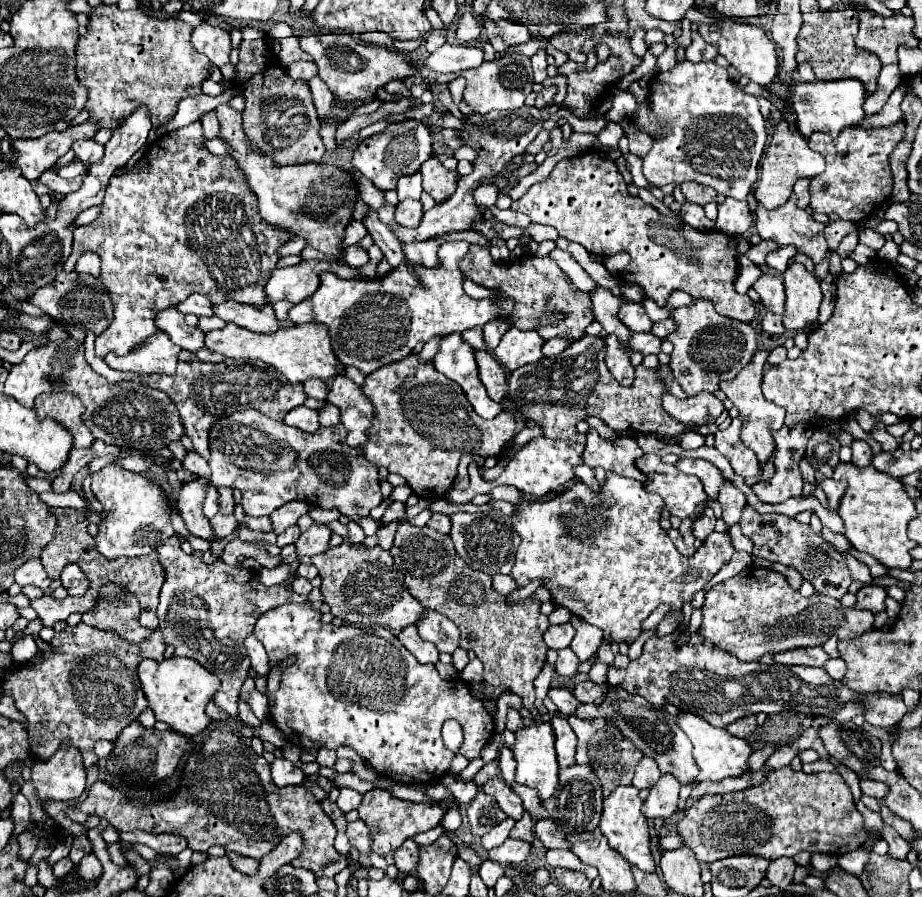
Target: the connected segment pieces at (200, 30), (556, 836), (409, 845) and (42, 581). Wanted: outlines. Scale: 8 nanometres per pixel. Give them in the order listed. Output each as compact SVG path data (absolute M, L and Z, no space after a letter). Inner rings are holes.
M198 25L192 31L192 45L196 51L204 53L214 65L226 65L230 55L230 33L222 27L212 25Z
M540 819L534 825L536 837L542 841L546 849L570 849L570 843L566 841L566 835L556 831L554 823L550 819Z
M406 839L400 845L400 849L394 851L394 865L402 873L410 873L410 871L416 869L416 865L418 865L418 845L414 843L414 839Z
M32 559L32 561L24 563L22 567L18 567L18 569L14 571L14 577L16 577L16 583L18 583L20 587L36 585L36 587L40 587L42 591L46 591L46 589L50 587L50 583L52 583L52 579L48 577L48 573L44 571L44 567L42 567L42 563L40 563L38 559Z

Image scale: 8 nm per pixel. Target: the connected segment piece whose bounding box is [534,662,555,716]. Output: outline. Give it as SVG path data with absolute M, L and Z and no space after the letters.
M547 662L542 670L542 673L540 673L540 675L538 675L534 681L534 686L536 689L536 699L534 705L541 716L548 713L548 710L545 708L545 706L543 706L543 701L544 698L547 697L554 672L555 667Z

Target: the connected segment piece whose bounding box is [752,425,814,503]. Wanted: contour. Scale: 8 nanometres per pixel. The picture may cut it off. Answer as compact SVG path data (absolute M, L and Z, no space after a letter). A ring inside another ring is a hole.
M784 425L776 431L776 459L774 467L776 473L768 481L758 481L752 485L752 491L764 503L784 503L790 497L802 495L802 473L800 473L800 459L804 457L806 443L814 433L808 425Z

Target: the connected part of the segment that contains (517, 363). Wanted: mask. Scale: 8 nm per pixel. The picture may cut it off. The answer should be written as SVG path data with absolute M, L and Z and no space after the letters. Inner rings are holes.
M512 327L504 333L500 345L492 351L492 355L502 367L514 371L522 365L540 361L544 357L540 351L542 343L544 339L536 331L520 331Z

